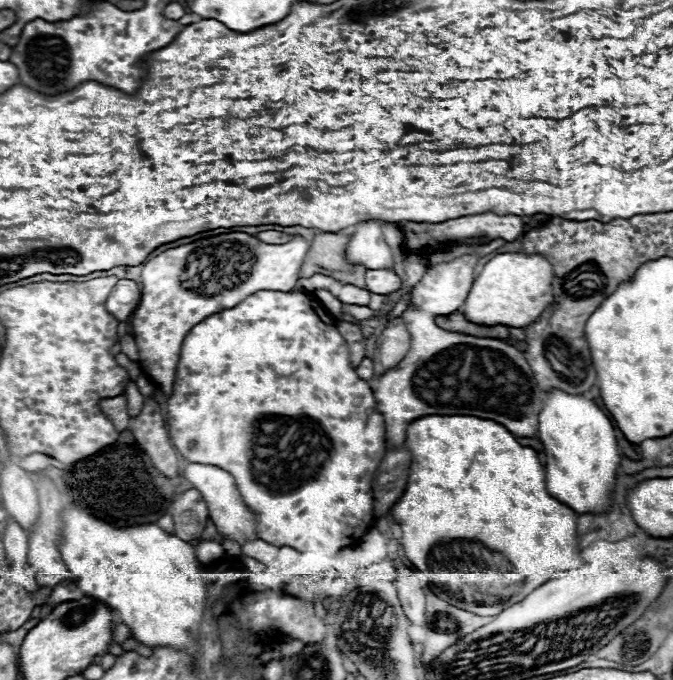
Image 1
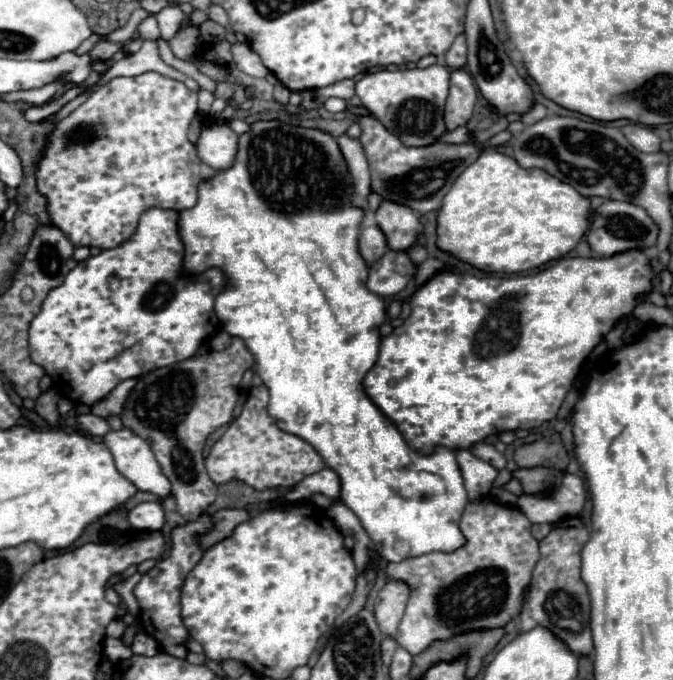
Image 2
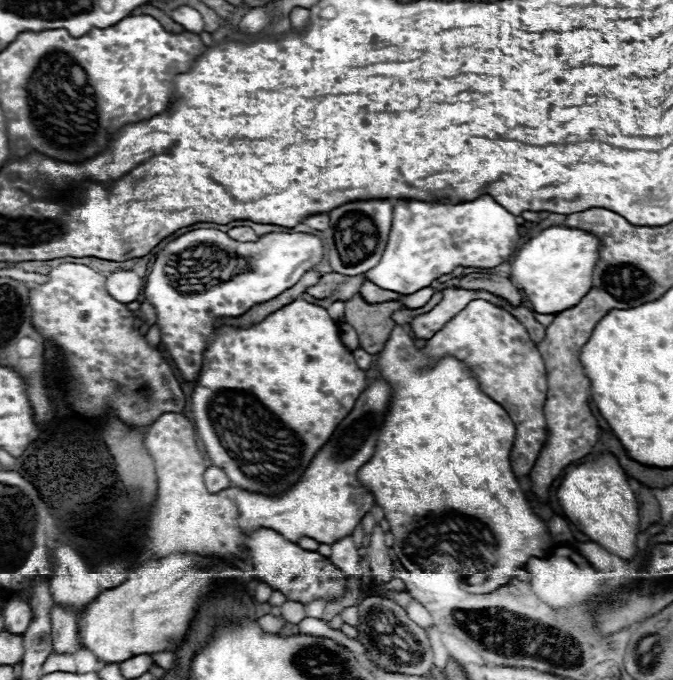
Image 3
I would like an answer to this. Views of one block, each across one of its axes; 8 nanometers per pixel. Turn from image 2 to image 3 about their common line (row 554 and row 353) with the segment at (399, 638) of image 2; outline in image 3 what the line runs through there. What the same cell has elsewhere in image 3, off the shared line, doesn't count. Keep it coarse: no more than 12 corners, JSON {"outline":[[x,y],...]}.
{"outline":[[478,300],[422,352],[462,360],[516,424],[514,474],[544,446],[546,372],[526,328]]}

